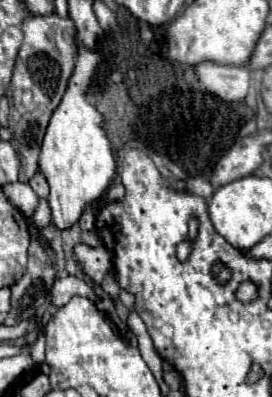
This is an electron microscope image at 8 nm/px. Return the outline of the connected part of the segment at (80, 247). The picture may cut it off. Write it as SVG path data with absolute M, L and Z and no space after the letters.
M84 243L74 245L72 251L72 259L82 267L82 271L92 279L92 283L100 285L100 281L104 279L104 275L110 271L112 267L112 257L108 253L106 247L90 247Z

